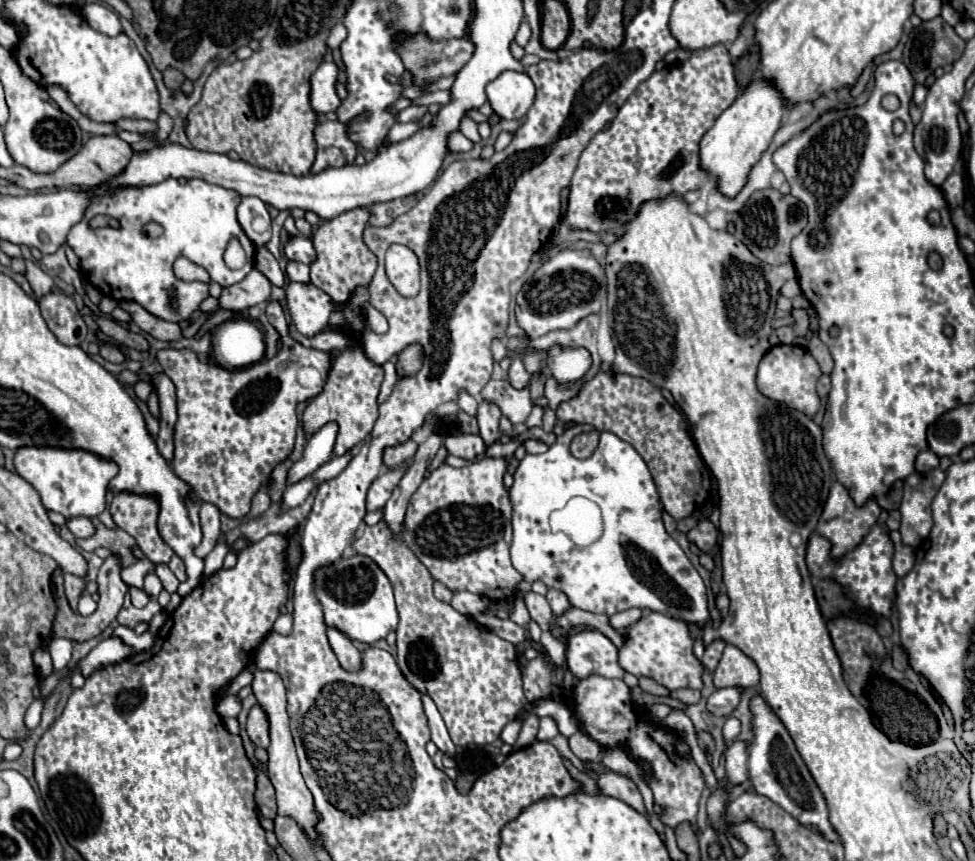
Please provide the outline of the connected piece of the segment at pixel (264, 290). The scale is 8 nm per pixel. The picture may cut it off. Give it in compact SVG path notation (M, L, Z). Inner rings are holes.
M253 267L243 281L223 289L219 303L223 309L243 311L257 303L267 301L269 295L271 295L271 281L257 267Z

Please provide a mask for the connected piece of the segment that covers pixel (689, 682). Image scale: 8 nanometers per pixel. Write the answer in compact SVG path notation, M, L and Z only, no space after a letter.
M649 613L647 617L641 617L637 623L629 627L625 645L619 649L619 663L627 673L633 673L637 677L641 675L653 677L659 685L667 687L669 691L683 687L691 689L703 687L701 683L703 667L693 655L693 639L689 637L687 623L665 613Z

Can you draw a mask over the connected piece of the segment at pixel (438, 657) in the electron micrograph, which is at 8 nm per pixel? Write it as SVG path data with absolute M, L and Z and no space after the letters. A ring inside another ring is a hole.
M379 521L373 527L365 527L363 535L355 541L355 551L373 559L389 577L395 591L395 603L399 611L399 627L397 627L397 663L405 679L419 693L427 693L433 697L447 729L455 745L487 745L501 737L503 727L513 721L519 709L527 703L521 687L521 667L517 661L517 649L493 635L491 631L477 627L475 621L467 615L461 615L451 605L439 601L433 595L433 577L427 567L415 557L415 553L403 543L391 537L389 527Z

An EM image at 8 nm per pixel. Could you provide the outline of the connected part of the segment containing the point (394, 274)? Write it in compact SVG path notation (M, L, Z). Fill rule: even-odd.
M391 245L387 249L387 277L403 297L419 293L419 261L407 245Z

